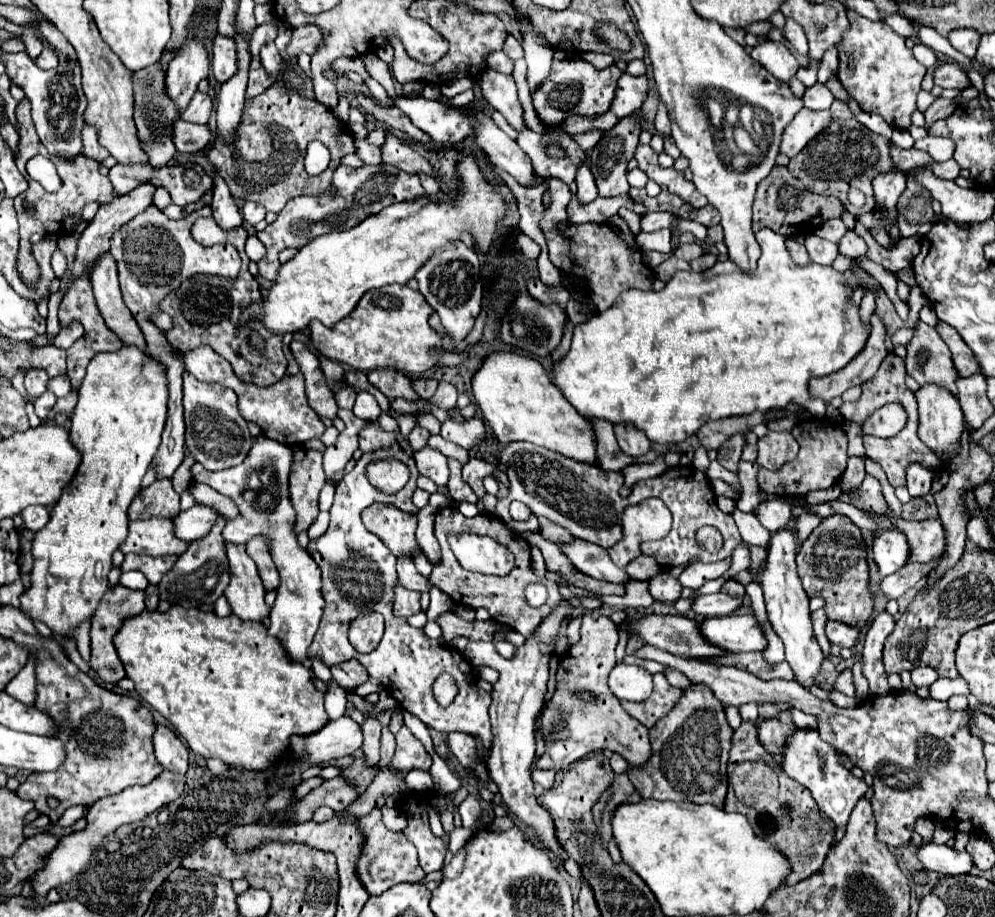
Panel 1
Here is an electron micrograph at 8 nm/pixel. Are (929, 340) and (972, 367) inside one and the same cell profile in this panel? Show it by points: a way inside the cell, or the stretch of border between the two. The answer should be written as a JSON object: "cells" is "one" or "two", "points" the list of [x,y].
{"cells":"two","points":[[935,327],[950,350],[951,360],[959,377]]}

